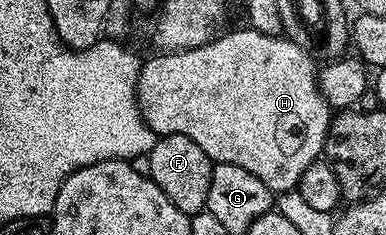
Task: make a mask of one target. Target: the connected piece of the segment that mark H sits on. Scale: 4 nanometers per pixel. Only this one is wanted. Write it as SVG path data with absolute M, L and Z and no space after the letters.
M249 27L225 33L223 32L213 41L204 43L200 47L158 51L153 54L155 57L149 58L147 56L143 60L142 70L138 76L138 110L142 112L142 117L148 123L150 130L158 137L184 135L188 139L192 139L192 143L196 143L196 147L200 147L200 151L209 155L211 161L219 165L235 165L236 167L244 167L244 171L252 171L252 175L256 175L256 179L260 179L268 186L271 194L277 195L297 190L300 175L304 175L304 171L308 171L310 164L323 156L326 136L332 120L330 104L324 99L322 92L318 90L316 64L314 65L313 59L301 49L302 45L299 42L292 41L285 35L273 37Z

